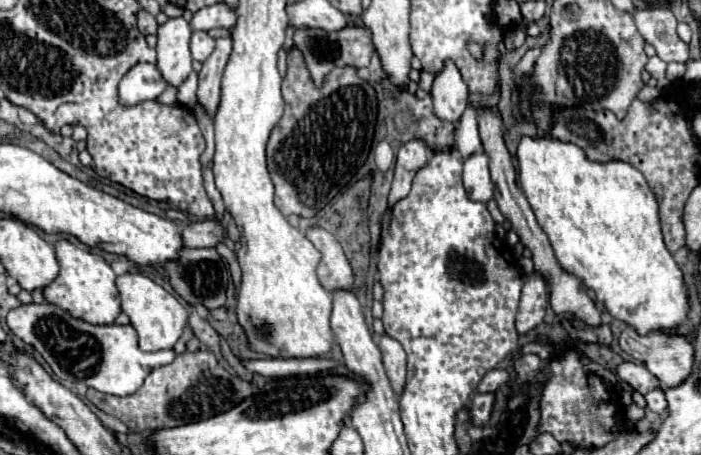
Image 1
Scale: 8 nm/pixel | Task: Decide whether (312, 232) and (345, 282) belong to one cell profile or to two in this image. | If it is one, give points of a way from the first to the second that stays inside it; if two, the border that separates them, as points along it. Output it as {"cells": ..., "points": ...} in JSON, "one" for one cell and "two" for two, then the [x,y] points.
{"cells":"one","points":[[325,238]]}

